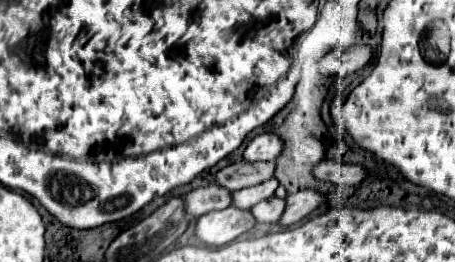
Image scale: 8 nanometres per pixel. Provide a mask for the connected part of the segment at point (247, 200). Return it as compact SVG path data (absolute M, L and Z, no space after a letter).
M272 177L272 179L264 181L264 183L258 183L258 185L240 189L240 191L234 191L232 193L232 207L242 209L242 211L248 211L258 201L264 201L264 199L272 197L274 191L276 191L276 187L278 187L278 181Z

